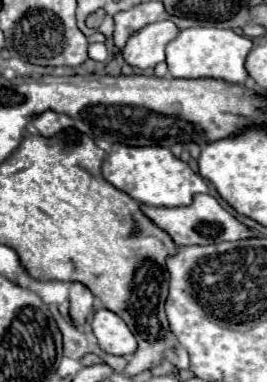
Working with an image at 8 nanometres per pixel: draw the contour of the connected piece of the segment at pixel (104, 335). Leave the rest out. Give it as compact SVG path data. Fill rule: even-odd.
M99 309L93 315L91 321L93 333L99 339L99 347L111 355L131 355L137 349L137 341L125 321L109 311L109 309Z

